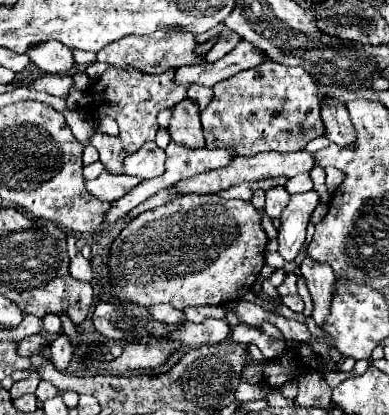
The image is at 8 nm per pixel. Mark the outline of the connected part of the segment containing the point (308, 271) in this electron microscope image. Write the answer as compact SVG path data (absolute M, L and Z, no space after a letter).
M305 253L305 261L301 263L299 269L301 269L301 273L307 281L309 293L313 297L313 319L321 325L329 315L335 273L325 263L311 263L311 257L307 253Z

